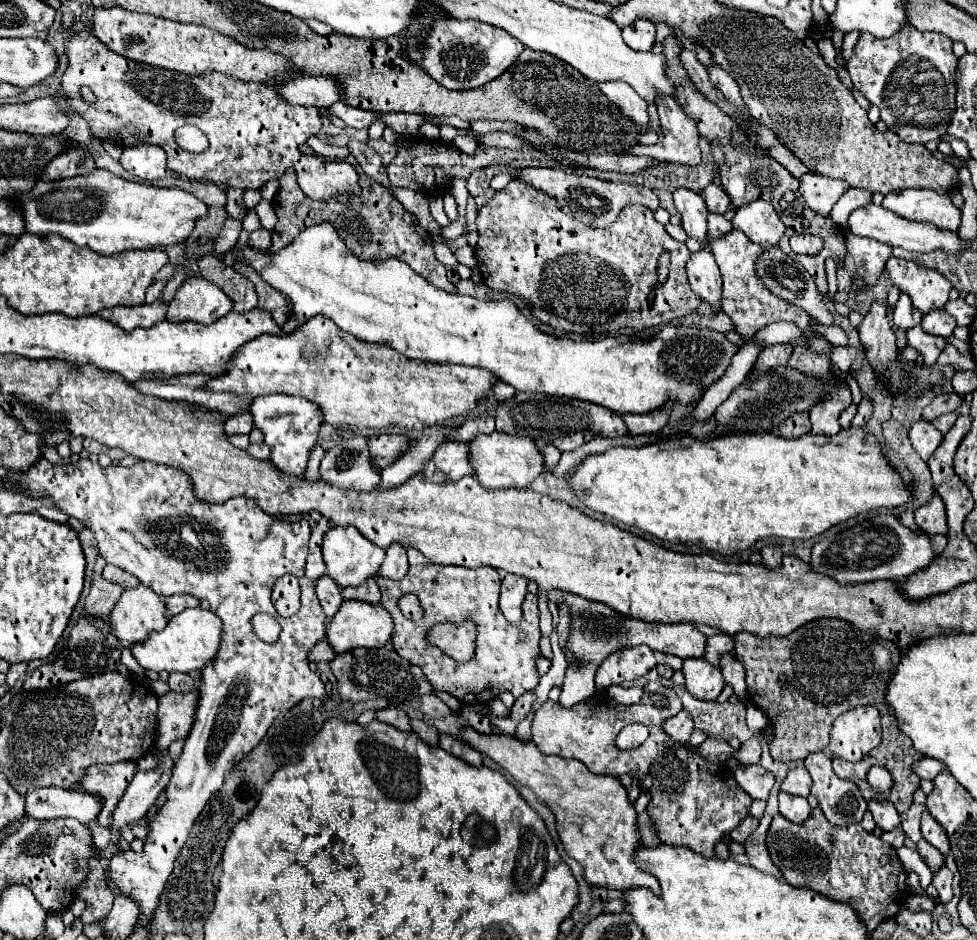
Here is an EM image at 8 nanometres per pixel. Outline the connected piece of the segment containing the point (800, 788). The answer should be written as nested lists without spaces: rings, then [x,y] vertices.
[[[796,766],[796,768],[788,770],[788,774],[782,782],[782,790],[792,796],[808,796],[810,786],[812,786],[812,778],[804,766]]]

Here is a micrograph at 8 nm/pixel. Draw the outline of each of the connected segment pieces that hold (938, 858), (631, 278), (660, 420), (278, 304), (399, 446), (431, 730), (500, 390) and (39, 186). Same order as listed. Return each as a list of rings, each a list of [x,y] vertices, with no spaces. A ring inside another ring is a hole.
[[[920,840],[920,842],[918,842],[918,852],[920,852],[922,860],[928,864],[928,868],[930,868],[932,872],[936,872],[936,870],[940,870],[940,868],[944,866],[946,856],[944,856],[940,850],[932,848],[926,840]]]
[[[510,180],[504,190],[498,190],[492,200],[488,200],[478,212],[478,234],[476,258],[480,260],[480,270],[484,284],[520,296],[530,304],[532,318],[538,324],[552,328],[554,334],[582,340],[592,336],[614,334],[624,328],[644,330],[652,326],[666,324],[674,318],[682,318],[700,306],[700,296],[696,296],[686,278],[686,260],[690,250],[686,244],[676,242],[666,236],[662,224],[654,220],[650,208],[640,208],[636,204],[624,208],[614,224],[608,228],[590,228],[576,222],[572,216],[564,214],[562,208],[548,194],[524,184],[520,180]],[[662,252],[670,252],[670,272],[666,282],[658,282],[658,258]],[[654,292],[654,304],[648,304],[648,294]]]
[[[666,404],[660,410],[654,410],[650,414],[624,414],[622,420],[624,424],[628,424],[628,436],[638,436],[638,434],[646,434],[646,432],[660,432],[660,428],[664,428],[668,424],[668,416],[670,416],[672,404]]]
[[[236,262],[236,266],[246,266],[244,268],[244,276],[254,284],[254,288],[256,288],[256,294],[258,294],[258,306],[262,308],[262,310],[266,310],[266,312],[270,312],[272,314],[272,318],[274,318],[274,322],[278,324],[278,326],[282,326],[286,320],[288,320],[288,310],[286,310],[286,300],[284,300],[284,296],[280,294],[280,292],[276,292],[270,284],[266,284],[252,268],[248,268],[248,264],[244,264],[244,262]]]
[[[378,434],[372,436],[368,444],[370,444],[372,462],[380,468],[386,468],[408,450],[410,440],[404,434]]]
[[[412,718],[410,724],[412,724],[412,730],[414,730],[426,744],[438,746],[438,730],[436,730],[434,726],[430,726],[428,722],[424,722],[424,720],[420,720],[420,718]]]
[[[500,380],[496,382],[493,387],[493,394],[498,402],[508,400],[510,397],[514,396],[515,392],[516,390],[512,386]]]
[[[94,170],[84,176],[72,176],[64,180],[44,182],[38,180],[30,192],[20,196],[20,210],[26,220],[26,232],[46,236],[48,232],[60,234],[72,240],[76,246],[92,248],[100,254],[116,254],[124,250],[144,250],[144,248],[166,248],[170,244],[182,244],[196,226],[196,220],[208,214],[208,206],[196,196],[180,188],[158,188],[140,182],[118,178],[106,170]]]

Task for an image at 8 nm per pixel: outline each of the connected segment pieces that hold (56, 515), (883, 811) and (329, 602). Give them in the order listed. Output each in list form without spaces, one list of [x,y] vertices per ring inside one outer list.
[[[40,508],[40,510],[36,510],[36,514],[40,514],[46,520],[52,520],[52,522],[68,522],[68,516],[62,514],[62,510],[58,510],[58,508]]]
[[[870,800],[868,810],[872,812],[876,826],[880,826],[884,832],[892,830],[894,826],[900,826],[900,814],[896,812],[892,802],[888,802],[888,800],[882,800],[882,802]]]
[[[322,576],[322,578],[316,580],[316,596],[318,596],[318,600],[320,600],[322,608],[324,608],[326,618],[332,620],[336,610],[344,602],[344,598],[340,594],[340,586],[330,576]]]

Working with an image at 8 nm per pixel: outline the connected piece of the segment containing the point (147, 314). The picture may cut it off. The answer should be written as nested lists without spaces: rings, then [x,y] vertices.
[[[160,296],[152,304],[142,304],[138,308],[104,308],[98,314],[106,320],[114,322],[122,330],[134,330],[134,328],[150,328],[156,322],[166,318],[166,300]]]

